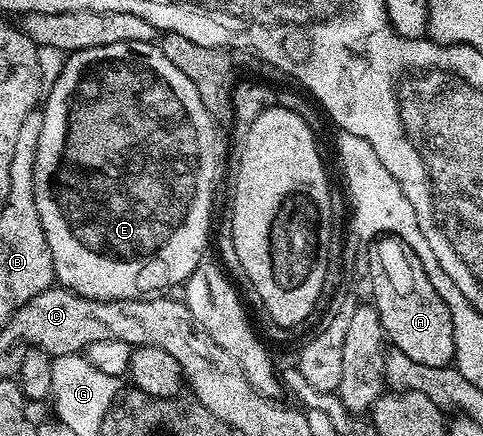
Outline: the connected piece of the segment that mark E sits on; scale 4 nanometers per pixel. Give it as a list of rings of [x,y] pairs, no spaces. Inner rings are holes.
[[[115,42],[111,46],[95,46],[91,50],[79,50],[72,53],[66,59],[63,66],[63,74],[55,82],[53,88],[48,89],[47,95],[43,100],[43,134],[39,134],[39,150],[35,158],[35,206],[39,210],[39,222],[43,222],[43,234],[47,234],[47,246],[51,250],[53,259],[53,275],[56,283],[63,288],[70,288],[75,294],[86,296],[92,300],[144,300],[152,298],[158,294],[168,293],[168,288],[184,285],[186,278],[189,277],[197,265],[202,263],[205,247],[209,244],[209,215],[213,212],[213,183],[217,180],[217,132],[218,129],[213,123],[213,119],[207,114],[203,106],[203,98],[199,98],[199,90],[191,86],[191,78],[163,54],[163,50],[156,43],[147,42]]]

